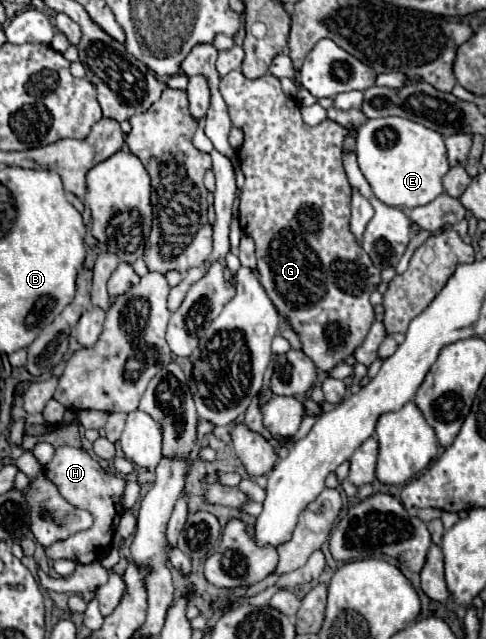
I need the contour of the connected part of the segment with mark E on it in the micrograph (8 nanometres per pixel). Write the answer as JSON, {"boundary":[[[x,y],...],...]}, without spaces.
{"boundary":[[[403,117],[369,119],[357,133],[357,163],[377,199],[391,207],[419,207],[443,193],[441,179],[449,171],[443,137]]]}

